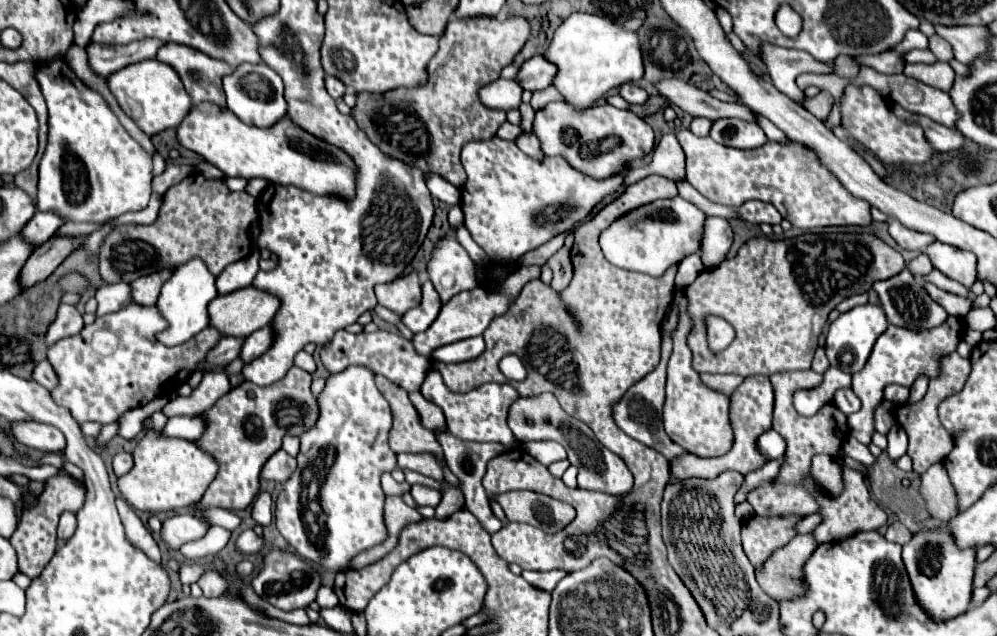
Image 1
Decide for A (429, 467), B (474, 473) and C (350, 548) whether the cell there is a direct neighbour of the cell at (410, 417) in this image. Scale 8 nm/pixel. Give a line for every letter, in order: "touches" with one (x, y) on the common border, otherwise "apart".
A: touches (432, 456)
B: touches (444, 459)
C: touches (390, 412)

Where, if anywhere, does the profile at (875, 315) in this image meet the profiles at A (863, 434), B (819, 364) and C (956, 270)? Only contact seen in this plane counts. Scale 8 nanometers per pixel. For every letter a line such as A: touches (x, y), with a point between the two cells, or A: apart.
A: touches (871, 351)
B: touches (825, 350)
C: apart

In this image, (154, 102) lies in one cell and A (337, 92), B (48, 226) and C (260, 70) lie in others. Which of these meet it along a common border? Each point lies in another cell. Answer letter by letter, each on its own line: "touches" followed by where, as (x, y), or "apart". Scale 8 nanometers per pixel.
A: apart
B: apart
C: apart

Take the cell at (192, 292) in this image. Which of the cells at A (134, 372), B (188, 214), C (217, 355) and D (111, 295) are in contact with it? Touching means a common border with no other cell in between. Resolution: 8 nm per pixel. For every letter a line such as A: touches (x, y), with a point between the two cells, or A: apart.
A: touches (167, 326)
B: touches (203, 261)
C: apart
D: apart

